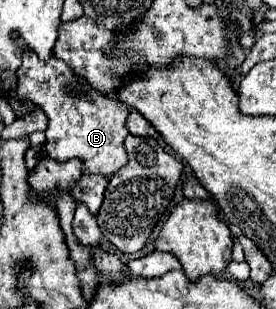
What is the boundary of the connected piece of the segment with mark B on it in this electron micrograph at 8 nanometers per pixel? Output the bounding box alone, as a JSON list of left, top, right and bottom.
[17,50,131,176]

